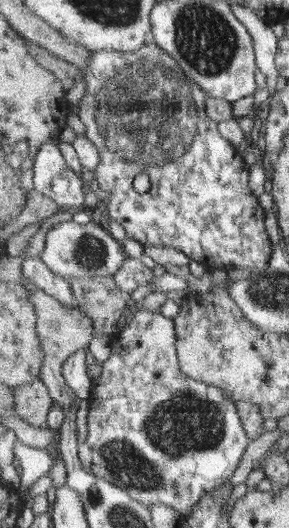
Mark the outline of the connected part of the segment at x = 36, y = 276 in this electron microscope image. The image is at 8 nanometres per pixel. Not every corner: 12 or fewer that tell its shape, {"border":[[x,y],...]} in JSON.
{"border":[[40,256],[25,257],[21,278],[65,308],[78,307],[71,284]]}

